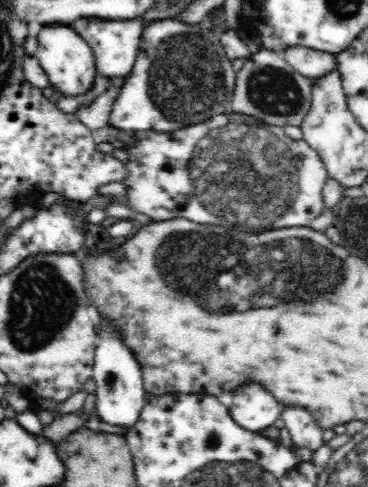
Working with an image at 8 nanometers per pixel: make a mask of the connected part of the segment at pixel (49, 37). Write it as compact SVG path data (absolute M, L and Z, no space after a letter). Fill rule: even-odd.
M44 24L37 36L38 50L35 57L39 60L44 72L48 75L51 87L62 94L62 96L82 96L86 94L94 84L97 76L95 67L95 56L91 46L68 24Z

